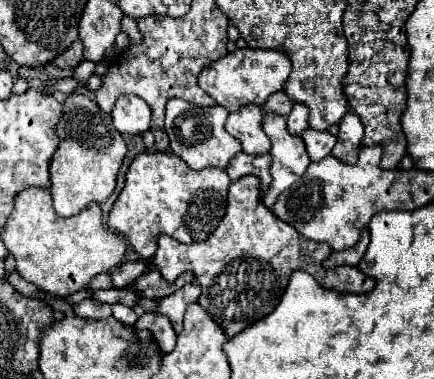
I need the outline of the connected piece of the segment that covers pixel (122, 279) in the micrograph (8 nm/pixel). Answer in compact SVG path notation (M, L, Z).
M127 261L123 265L119 265L117 269L113 269L111 279L113 279L113 287L123 289L127 285L131 285L139 275L143 275L147 269L147 265L143 261Z

